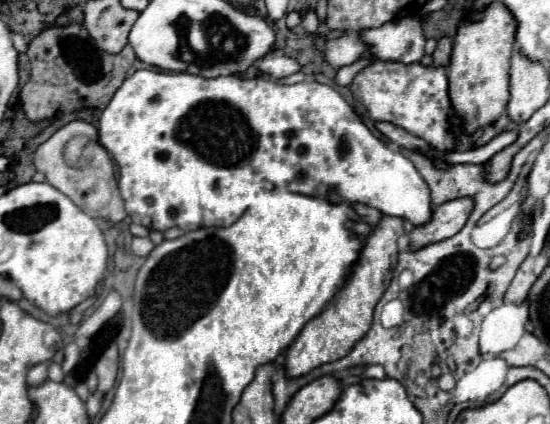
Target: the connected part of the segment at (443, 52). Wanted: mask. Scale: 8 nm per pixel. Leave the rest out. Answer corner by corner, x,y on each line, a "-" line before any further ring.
441,38
433,52
433,66
447,66
451,60
451,38

